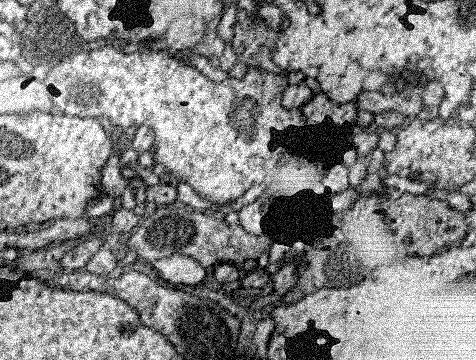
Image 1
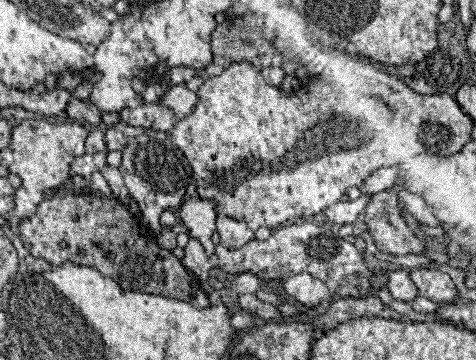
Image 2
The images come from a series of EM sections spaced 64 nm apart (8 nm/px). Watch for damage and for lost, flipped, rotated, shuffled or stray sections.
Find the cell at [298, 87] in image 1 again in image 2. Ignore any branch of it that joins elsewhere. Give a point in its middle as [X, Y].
[181, 101]

